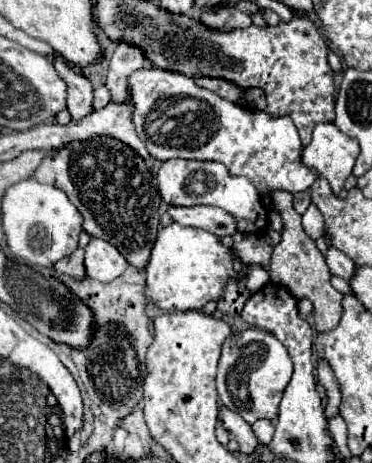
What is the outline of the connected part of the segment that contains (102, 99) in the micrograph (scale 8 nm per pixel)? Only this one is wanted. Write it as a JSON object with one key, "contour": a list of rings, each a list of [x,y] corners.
{"contour":[[[99,87],[99,89],[95,89],[93,91],[93,111],[99,111],[99,109],[103,109],[107,103],[109,103],[109,91],[107,91],[107,87]]]}

